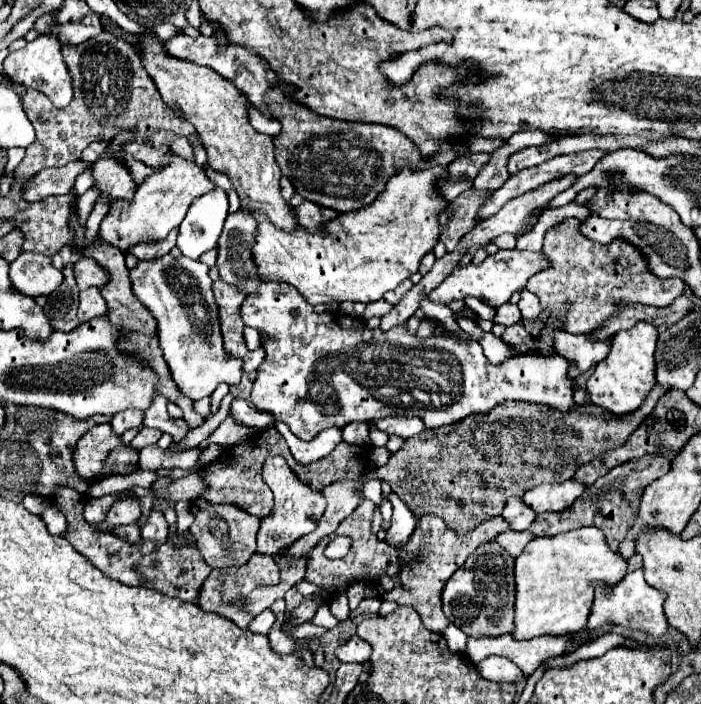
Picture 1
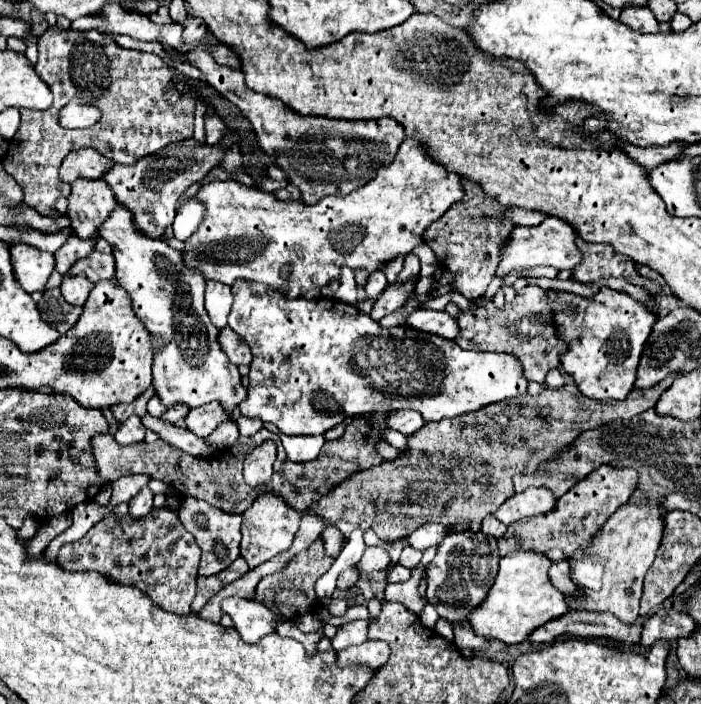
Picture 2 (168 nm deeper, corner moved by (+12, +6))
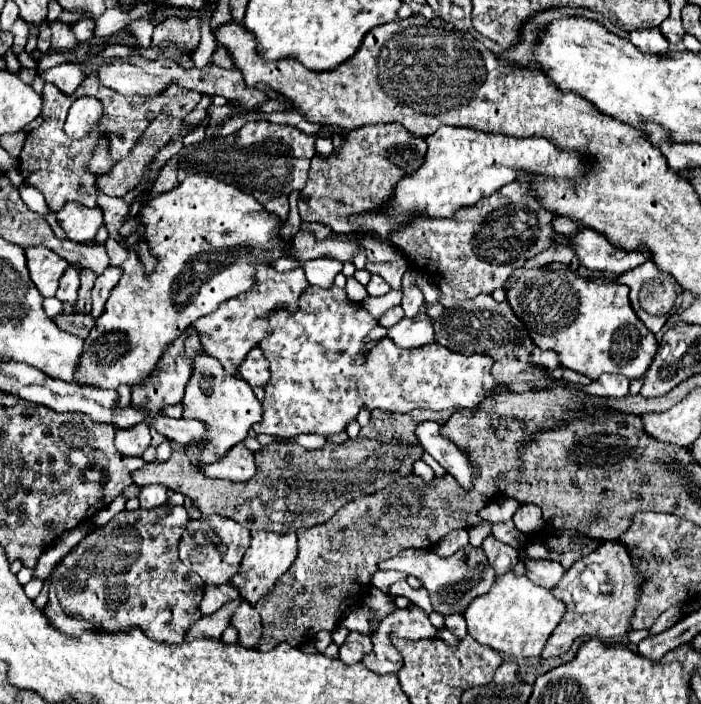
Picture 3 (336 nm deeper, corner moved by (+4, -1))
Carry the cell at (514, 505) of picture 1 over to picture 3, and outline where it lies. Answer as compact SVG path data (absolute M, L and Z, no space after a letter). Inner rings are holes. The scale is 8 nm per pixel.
M492 534L484 540L482 550L484 550L484 554L486 554L488 562L494 566L496 576L510 572L510 570L518 564L518 554L516 554L516 550L514 550L514 548L510 548L508 544L498 542Z

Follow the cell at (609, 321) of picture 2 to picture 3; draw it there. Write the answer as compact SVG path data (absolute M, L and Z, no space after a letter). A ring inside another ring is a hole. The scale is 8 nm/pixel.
M550 262L520 274L516 280L512 280L510 288L506 290L506 302L510 304L512 312L520 316L524 328L528 330L530 340L540 350L556 352L560 356L560 366L586 374L592 380L596 380L604 372L622 374L630 380L640 378L646 374L658 350L656 336L632 312L632 306L628 300L628 286L608 278L580 278L570 268L570 264Z

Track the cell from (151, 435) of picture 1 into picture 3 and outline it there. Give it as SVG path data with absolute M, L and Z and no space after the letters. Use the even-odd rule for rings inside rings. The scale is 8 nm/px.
M140 424L132 430L116 430L116 448L124 456L140 456L150 446L150 428Z

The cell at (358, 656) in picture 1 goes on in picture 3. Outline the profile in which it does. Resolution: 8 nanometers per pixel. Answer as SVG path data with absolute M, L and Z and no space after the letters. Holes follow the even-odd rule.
M350 632L346 642L340 646L340 660L344 664L358 664L362 660L362 656L366 656L368 652L372 652L372 642L368 636L358 634L358 632Z

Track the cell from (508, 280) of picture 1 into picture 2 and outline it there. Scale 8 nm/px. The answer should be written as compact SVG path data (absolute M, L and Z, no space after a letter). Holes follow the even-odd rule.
M546 217L536 227L514 227L512 237L508 237L508 241L504 241L504 247L500 247L500 263L496 267L496 277L502 279L510 273L534 269L534 267L542 267L542 265L550 265L558 271L572 269L580 261L580 251L578 251L574 239L576 239L576 231L568 223L558 221L556 217Z

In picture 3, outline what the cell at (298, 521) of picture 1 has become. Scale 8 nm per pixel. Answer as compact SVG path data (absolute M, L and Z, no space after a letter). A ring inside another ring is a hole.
M254 530L252 532L252 544L246 550L242 564L236 572L236 576L232 576L230 584L234 588L238 588L242 600L246 600L248 604L258 604L260 600L264 600L272 588L276 586L276 582L280 580L280 576L284 576L284 572L292 566L294 558L296 558L296 530L288 530L286 534L274 534L274 532L264 532L264 530Z

